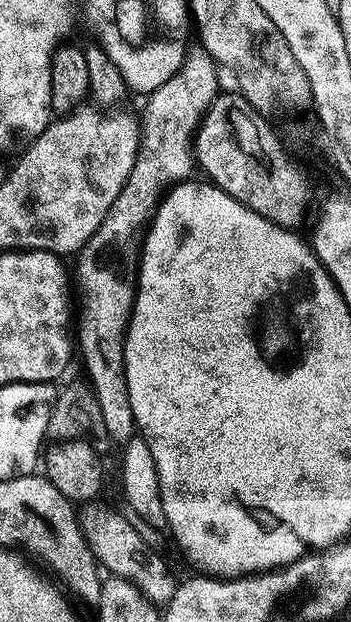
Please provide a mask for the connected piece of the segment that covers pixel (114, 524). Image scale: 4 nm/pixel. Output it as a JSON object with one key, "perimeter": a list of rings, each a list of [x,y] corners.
{"perimeter":[[[90,501],[83,504],[78,511],[80,529],[91,552],[95,555],[97,564],[101,568],[106,567],[109,574],[124,577],[136,584],[155,606],[167,606],[170,597],[176,592],[177,582],[175,577],[168,575],[168,567],[162,559],[164,557],[142,541],[142,537],[126,521],[121,510],[116,511],[98,504],[99,502]]]}

